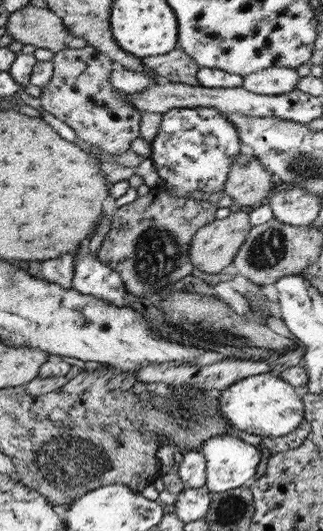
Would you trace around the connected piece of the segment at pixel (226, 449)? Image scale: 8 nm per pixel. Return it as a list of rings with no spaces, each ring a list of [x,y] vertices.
[[[230,434],[209,437],[199,447],[205,459],[207,491],[222,493],[240,487],[255,475],[260,450]]]

